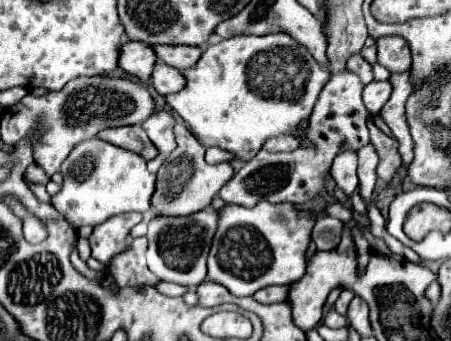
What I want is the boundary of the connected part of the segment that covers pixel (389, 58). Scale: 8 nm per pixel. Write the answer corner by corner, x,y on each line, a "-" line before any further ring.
386,35
382,39
376,39
376,49
378,49
378,63
386,67
392,73
402,73
410,69
412,59
410,59
410,49
408,43
398,37
398,35

